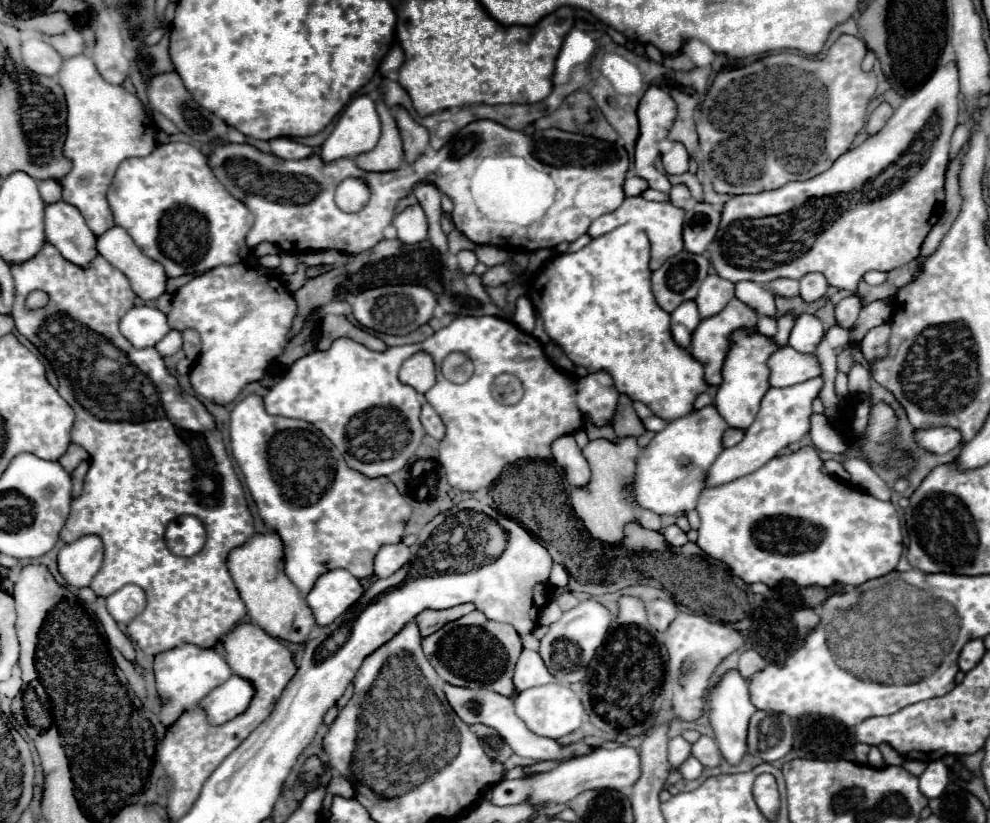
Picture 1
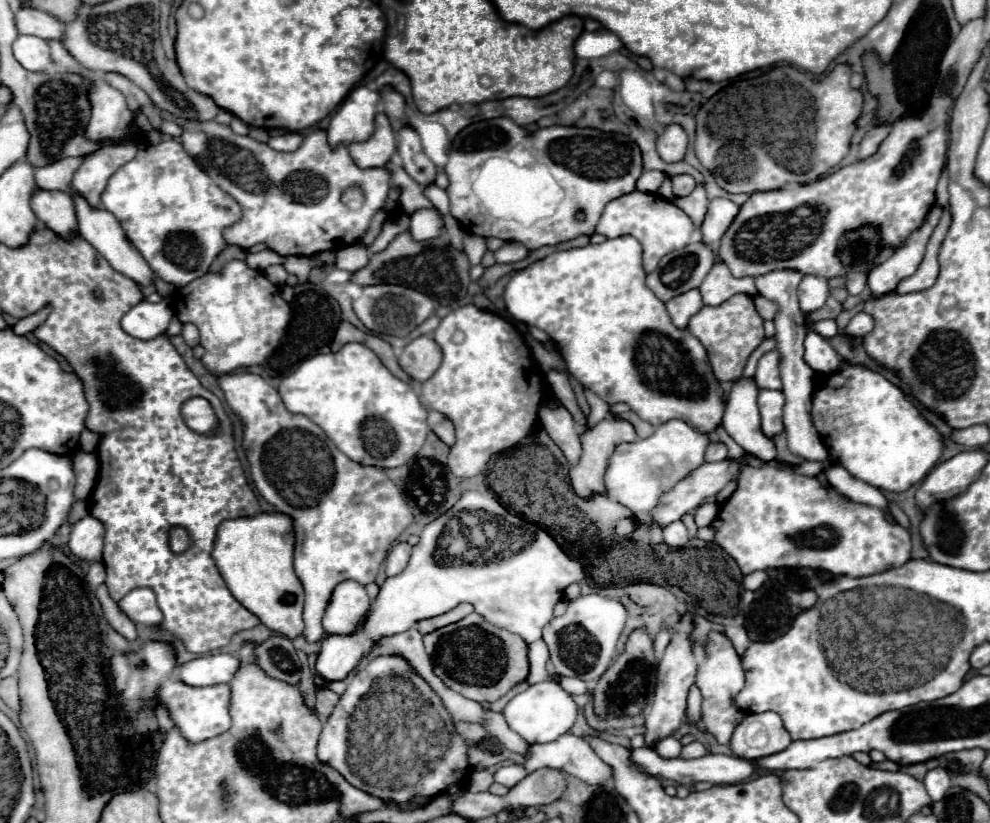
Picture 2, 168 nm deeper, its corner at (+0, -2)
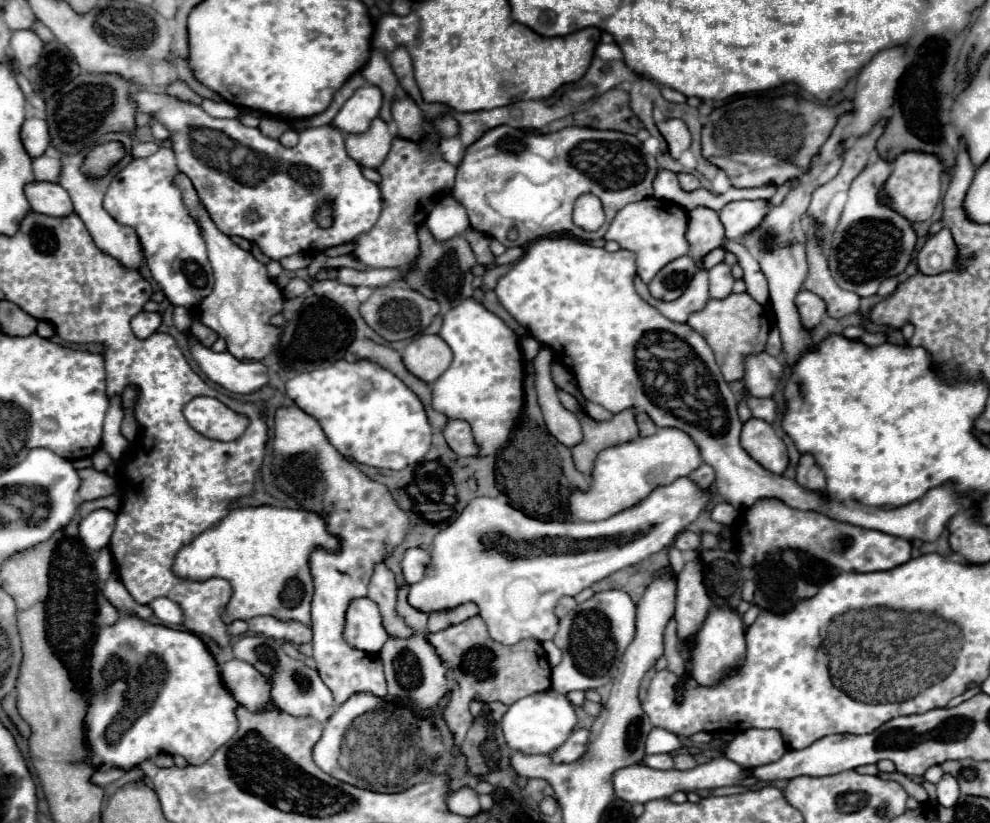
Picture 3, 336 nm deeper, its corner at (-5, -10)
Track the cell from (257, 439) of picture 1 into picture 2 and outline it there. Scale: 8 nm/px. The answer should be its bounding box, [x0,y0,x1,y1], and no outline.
[218,373,412,641]

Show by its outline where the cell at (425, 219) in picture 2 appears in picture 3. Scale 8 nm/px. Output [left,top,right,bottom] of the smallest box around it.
[425,195,469,241]

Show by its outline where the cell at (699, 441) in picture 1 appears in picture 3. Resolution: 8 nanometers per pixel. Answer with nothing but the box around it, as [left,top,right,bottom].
[569,427,703,521]

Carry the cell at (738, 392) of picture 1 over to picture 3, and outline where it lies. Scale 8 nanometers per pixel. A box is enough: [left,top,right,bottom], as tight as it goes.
[741,419,787,475]

